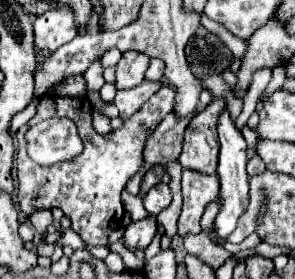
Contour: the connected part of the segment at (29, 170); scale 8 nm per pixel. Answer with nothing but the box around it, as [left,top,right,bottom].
[16,84,174,246]

